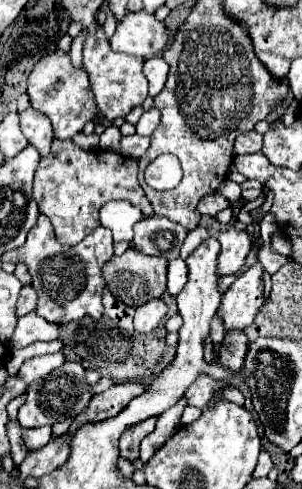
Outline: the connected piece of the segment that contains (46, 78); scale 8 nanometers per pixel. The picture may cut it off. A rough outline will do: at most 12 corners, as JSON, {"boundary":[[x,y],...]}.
{"boundary":[[60,49],[30,71],[28,97],[70,139],[102,117],[86,69]]}

